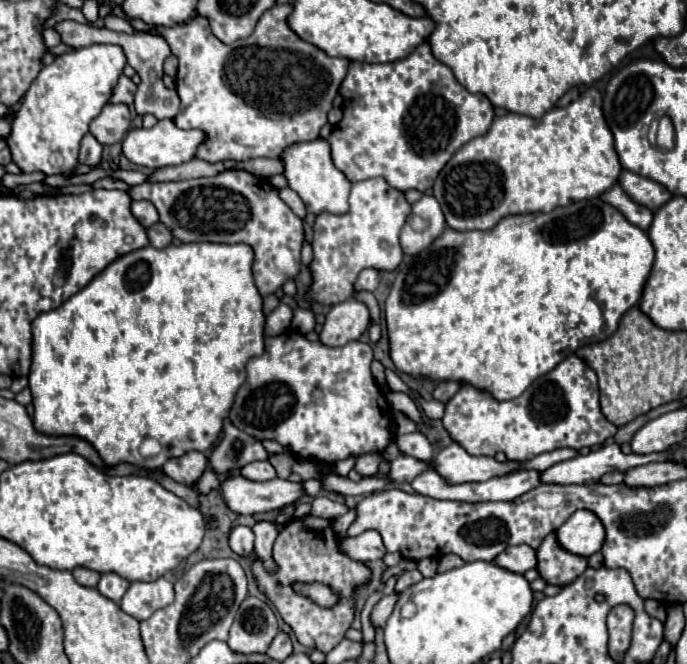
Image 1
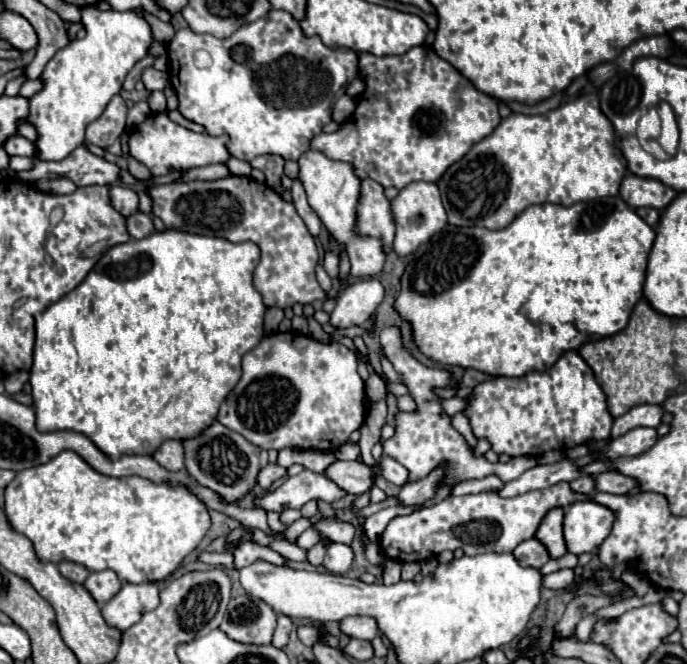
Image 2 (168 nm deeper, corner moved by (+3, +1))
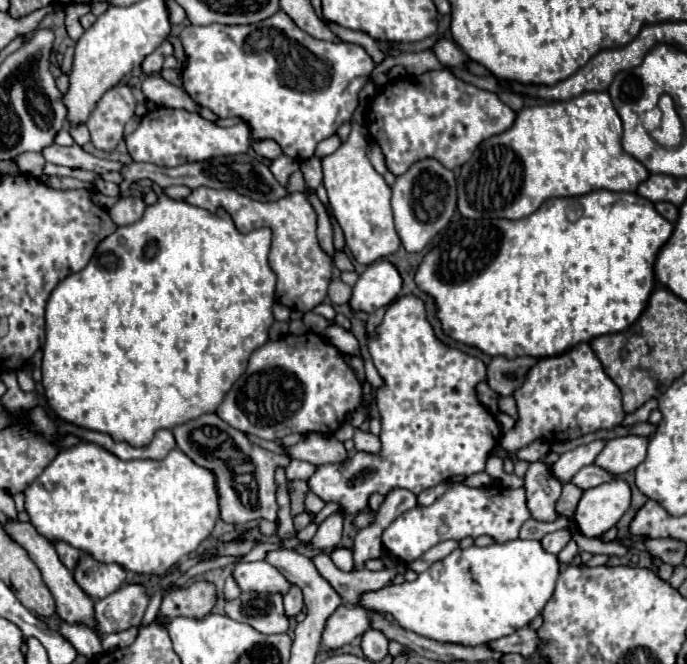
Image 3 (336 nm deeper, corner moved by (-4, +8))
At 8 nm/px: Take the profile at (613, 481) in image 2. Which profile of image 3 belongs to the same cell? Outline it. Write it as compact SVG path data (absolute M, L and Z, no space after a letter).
M588 465L588 467L582 467L582 469L570 479L570 483L576 485L578 489L586 491L586 489L598 487L598 485L610 481L610 479L612 479L612 475L608 475L604 469L596 467L596 465Z

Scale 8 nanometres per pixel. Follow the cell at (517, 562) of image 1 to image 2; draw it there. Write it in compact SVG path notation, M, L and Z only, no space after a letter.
M537 538L521 542L513 550L513 556L515 556L515 560L519 560L519 564L523 564L527 568L541 568L549 560L549 554L547 554L545 546Z

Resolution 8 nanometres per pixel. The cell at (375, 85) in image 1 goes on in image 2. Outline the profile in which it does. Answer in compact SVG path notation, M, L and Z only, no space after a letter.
M417 46L417 48L411 48L409 52L405 52L403 56L383 56L383 58L377 58L373 54L361 54L359 56L359 78L363 80L365 84L365 90L363 94L357 98L357 106L355 106L355 112L349 116L349 120L345 120L337 132L333 134L319 134L315 136L315 140L311 140L311 148L313 150L319 150L323 152L327 158L331 160L341 160L341 162L349 162L355 170L355 176L359 176L361 180L363 178L373 178L375 182L379 182L383 188L389 188L389 186L395 186L395 188L405 188L407 184L415 182L415 180L425 180L425 182L437 182L441 178L441 174L457 160L461 160L469 148L473 144L477 144L479 140L483 140L485 136L489 136L493 132L493 128L499 124L499 112L497 112L497 100L493 100L491 96L479 92L473 88L473 84L469 80L465 80L449 62L445 62L443 58L439 58L435 54L433 48L427 48L427 46Z

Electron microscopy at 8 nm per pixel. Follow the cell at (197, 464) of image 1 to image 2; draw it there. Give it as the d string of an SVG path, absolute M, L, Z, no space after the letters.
M167 440L155 454L153 458L165 466L167 470L181 470L185 460L183 460L183 444L179 440Z

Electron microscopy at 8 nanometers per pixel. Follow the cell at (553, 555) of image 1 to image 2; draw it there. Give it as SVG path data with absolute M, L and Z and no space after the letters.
M555 508L555 510L551 510L551 512L543 518L543 522L541 522L539 530L537 530L539 542L547 548L549 556L551 556L553 560L559 560L561 556L567 554L561 524L563 524L563 510L561 510L561 508Z

